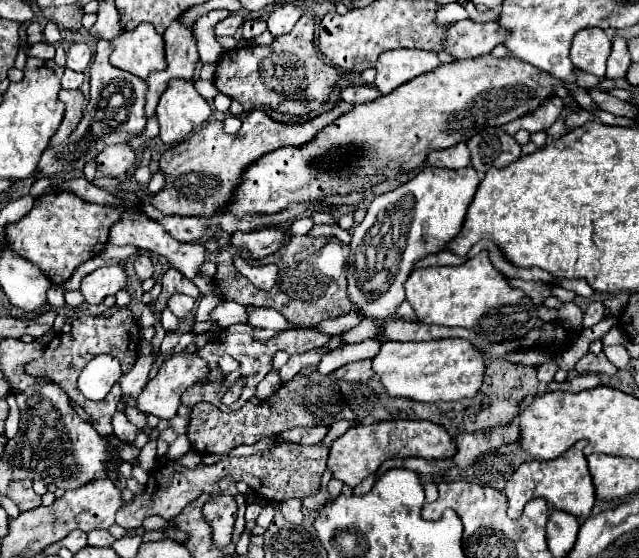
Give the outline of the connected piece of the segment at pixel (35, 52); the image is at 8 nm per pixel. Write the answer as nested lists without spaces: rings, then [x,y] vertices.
[[[39,42],[39,44],[33,44],[27,52],[29,58],[41,58],[41,60],[51,60],[55,56],[55,46],[49,44],[49,42]]]

